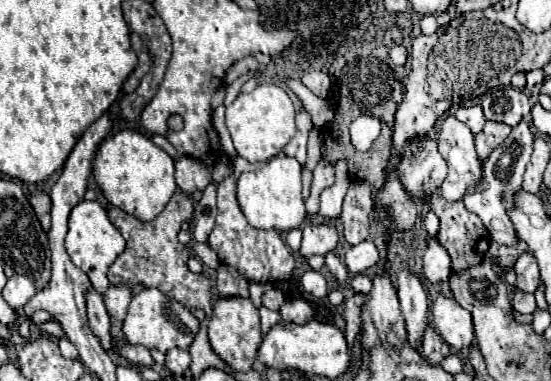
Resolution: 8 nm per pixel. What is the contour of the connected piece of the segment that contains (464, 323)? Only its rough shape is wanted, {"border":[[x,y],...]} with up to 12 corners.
{"border":[[439,294],[431,324],[451,348],[473,342],[471,314]]}

